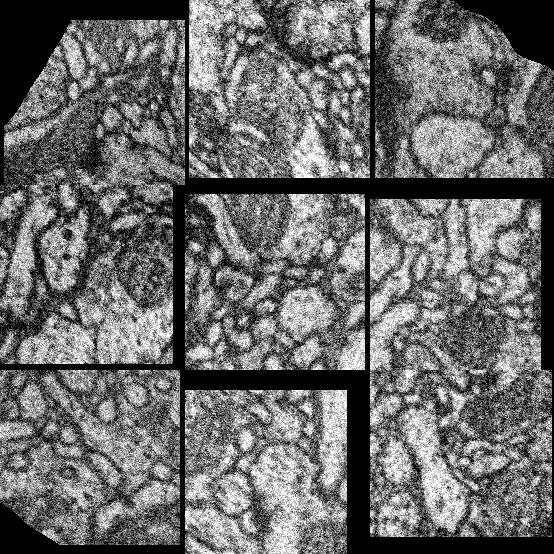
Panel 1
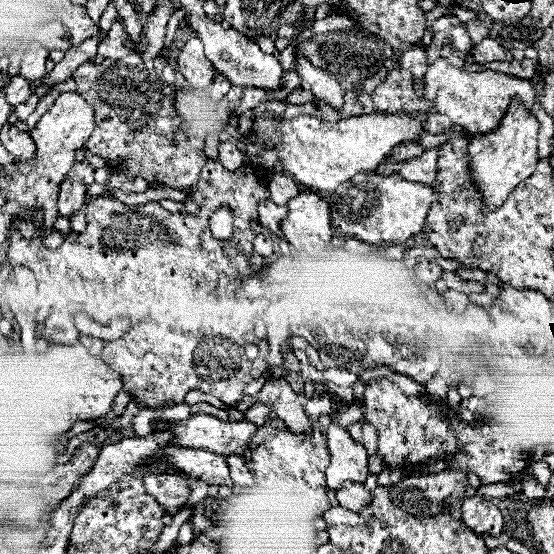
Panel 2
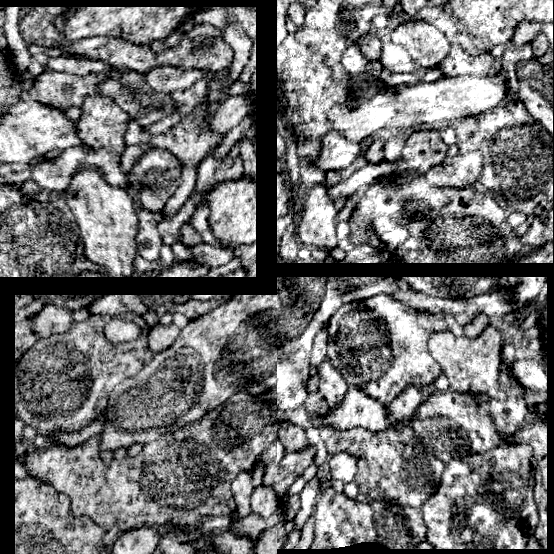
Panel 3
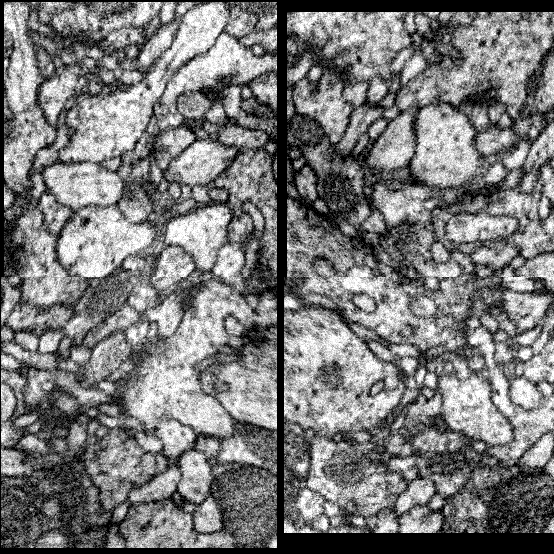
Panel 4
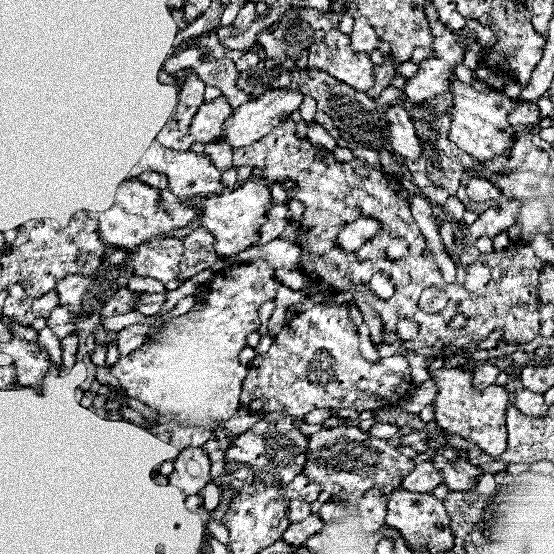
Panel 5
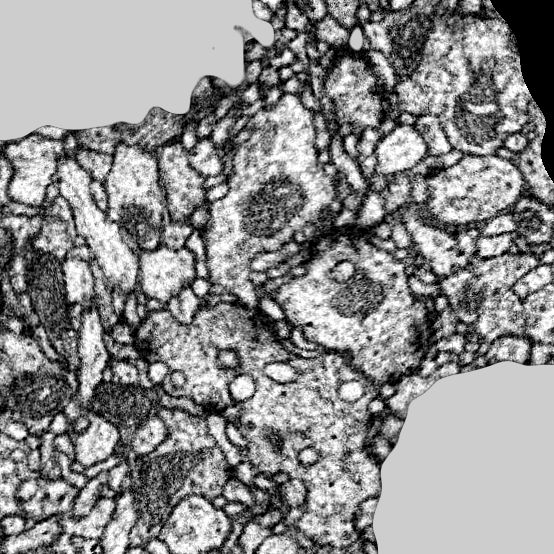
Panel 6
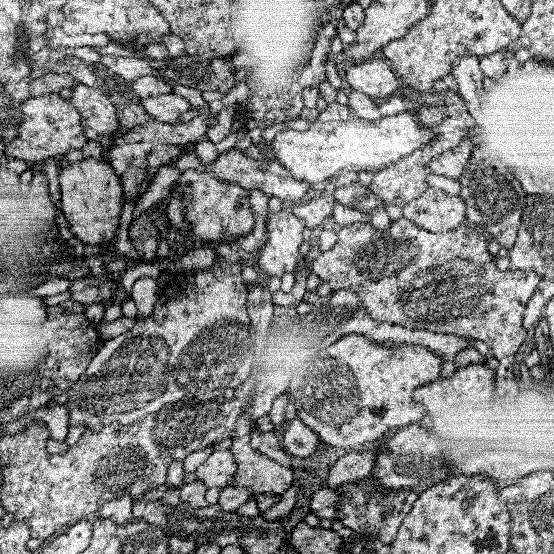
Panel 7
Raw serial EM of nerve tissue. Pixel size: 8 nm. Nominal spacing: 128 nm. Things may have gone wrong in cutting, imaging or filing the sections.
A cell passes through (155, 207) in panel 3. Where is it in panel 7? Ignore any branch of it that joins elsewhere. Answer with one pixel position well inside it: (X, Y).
(161, 155)

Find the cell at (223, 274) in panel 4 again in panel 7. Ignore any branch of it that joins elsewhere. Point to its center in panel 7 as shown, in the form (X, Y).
(313, 213)

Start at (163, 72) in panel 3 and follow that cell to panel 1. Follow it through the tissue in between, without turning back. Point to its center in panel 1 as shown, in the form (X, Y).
(491, 285)

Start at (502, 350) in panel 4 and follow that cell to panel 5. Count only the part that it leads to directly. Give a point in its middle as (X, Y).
(540, 379)

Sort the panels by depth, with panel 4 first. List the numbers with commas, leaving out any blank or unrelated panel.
4, 5, 6, 2, 1, 7, 3

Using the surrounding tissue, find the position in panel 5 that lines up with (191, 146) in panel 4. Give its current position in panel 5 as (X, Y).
(211, 121)

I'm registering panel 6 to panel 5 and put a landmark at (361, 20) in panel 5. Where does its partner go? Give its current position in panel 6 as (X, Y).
(59, 469)

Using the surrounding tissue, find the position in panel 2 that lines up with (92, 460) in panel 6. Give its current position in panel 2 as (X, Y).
(185, 45)

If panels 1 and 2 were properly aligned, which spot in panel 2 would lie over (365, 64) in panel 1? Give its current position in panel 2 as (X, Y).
(507, 293)

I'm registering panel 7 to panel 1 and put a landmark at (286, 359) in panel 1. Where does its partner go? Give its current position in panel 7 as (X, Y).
(315, 229)

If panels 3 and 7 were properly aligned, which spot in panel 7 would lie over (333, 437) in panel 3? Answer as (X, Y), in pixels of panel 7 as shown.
(303, 476)

